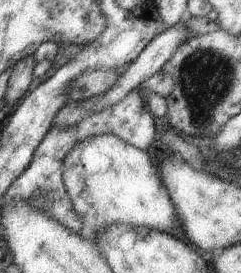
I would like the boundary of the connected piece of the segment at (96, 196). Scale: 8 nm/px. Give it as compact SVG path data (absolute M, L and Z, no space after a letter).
M113 133L98 134L77 141L63 159L62 181L73 205L74 211L81 217L82 227L95 235L99 229L114 222L122 222L130 227L144 226L172 235L180 236L181 224L167 194L167 189L160 183L159 173L150 161L146 151L138 149Z

